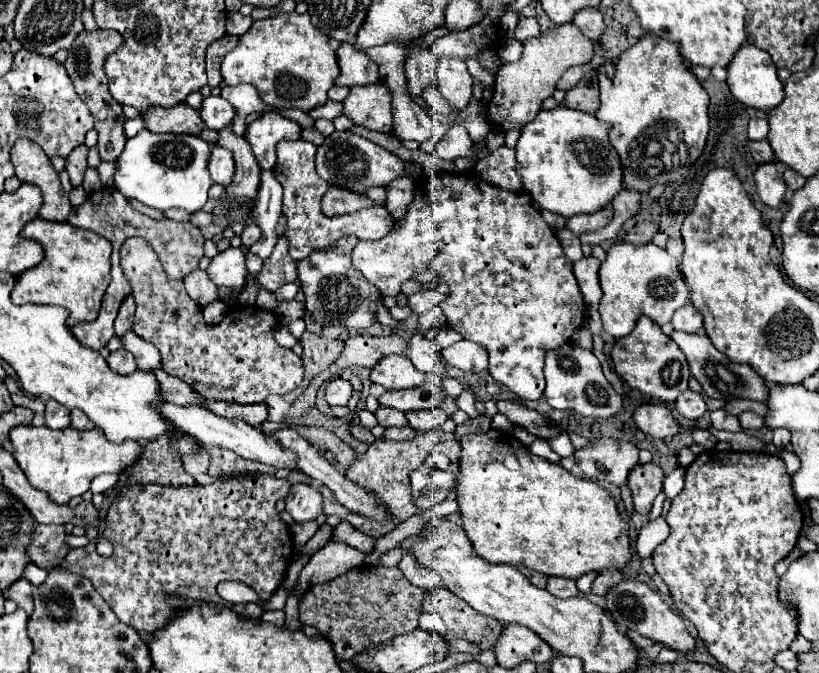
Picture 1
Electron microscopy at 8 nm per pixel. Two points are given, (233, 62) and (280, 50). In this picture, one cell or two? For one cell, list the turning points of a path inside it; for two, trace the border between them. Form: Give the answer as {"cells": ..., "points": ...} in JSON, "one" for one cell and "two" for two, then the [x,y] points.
{"cells":"one","points":[[270,47]]}

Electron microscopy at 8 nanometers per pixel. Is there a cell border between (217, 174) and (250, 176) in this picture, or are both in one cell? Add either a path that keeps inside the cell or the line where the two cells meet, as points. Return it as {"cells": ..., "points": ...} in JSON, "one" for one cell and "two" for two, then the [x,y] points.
{"cells":"two","points":[[218,143],[221,147],[230,150],[235,160],[235,172],[232,176],[232,181],[230,182],[230,184],[228,184],[228,187],[225,187]]}

